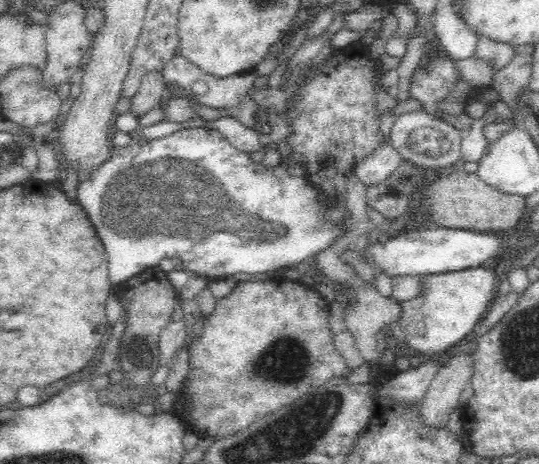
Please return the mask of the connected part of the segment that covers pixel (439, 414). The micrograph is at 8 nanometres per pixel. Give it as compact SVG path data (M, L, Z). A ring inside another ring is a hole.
M454 356L435 374L421 402L420 419L429 428L446 428L449 416L459 408L461 392L468 386L473 369L471 356Z

